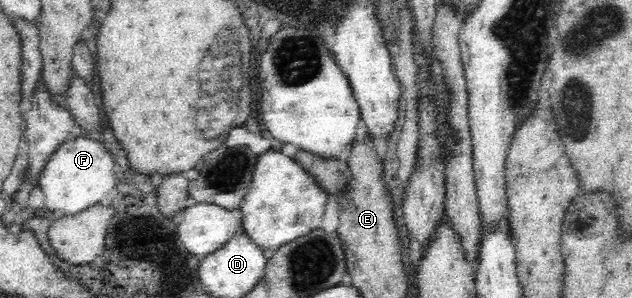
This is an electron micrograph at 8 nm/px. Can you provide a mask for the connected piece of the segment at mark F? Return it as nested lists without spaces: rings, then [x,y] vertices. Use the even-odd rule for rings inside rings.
[[[83,135],[69,138],[58,146],[46,162],[39,179],[39,188],[45,195],[43,209],[60,211],[63,215],[74,215],[96,205],[117,187],[114,157],[106,146],[94,137]]]

